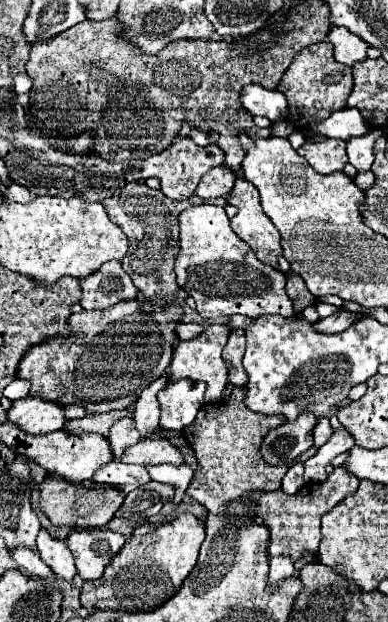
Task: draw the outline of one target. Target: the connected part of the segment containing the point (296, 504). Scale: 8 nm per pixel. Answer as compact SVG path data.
M342 466L334 468L334 472L328 476L324 484L306 484L296 494L286 494L284 490L272 490L272 492L250 492L248 498L238 498L234 502L228 502L226 508L232 504L246 504L248 512L268 528L270 532L270 558L274 556L286 556L294 562L306 560L306 552L316 556L318 544L320 544L320 518L322 514L336 508L346 496L354 494L358 490L360 480L352 474L348 474Z

